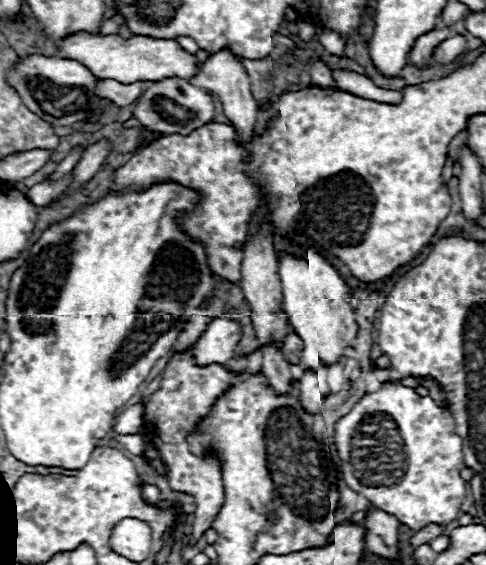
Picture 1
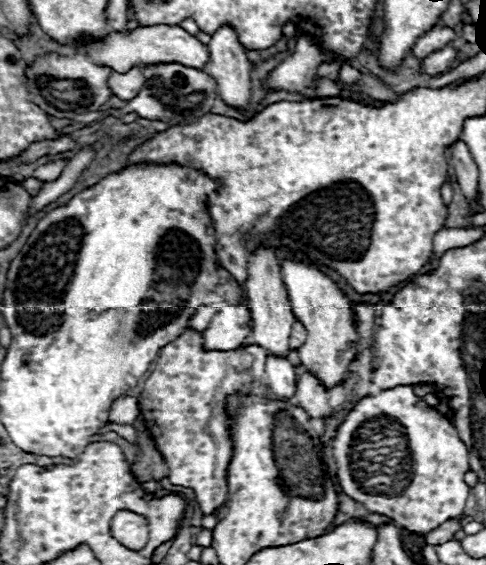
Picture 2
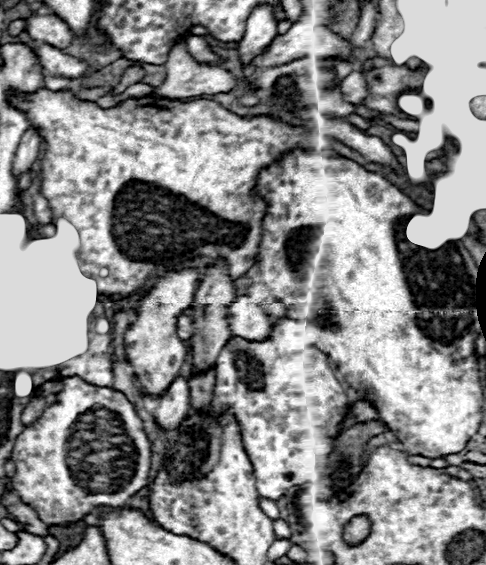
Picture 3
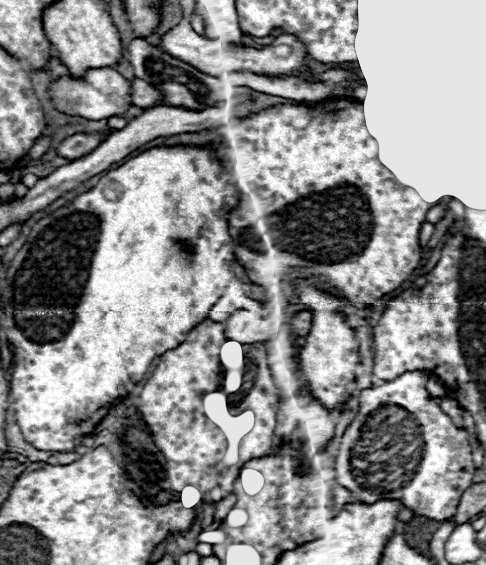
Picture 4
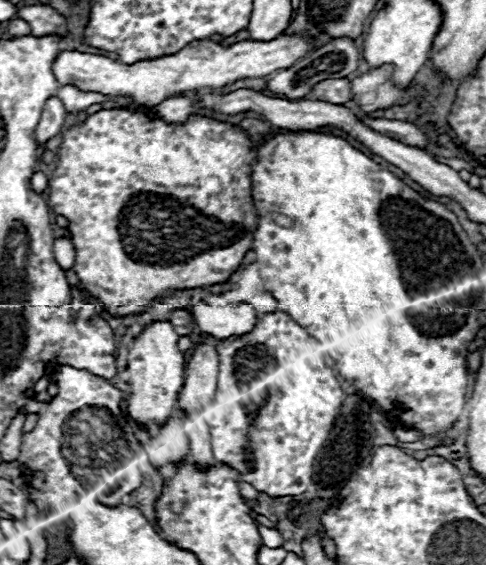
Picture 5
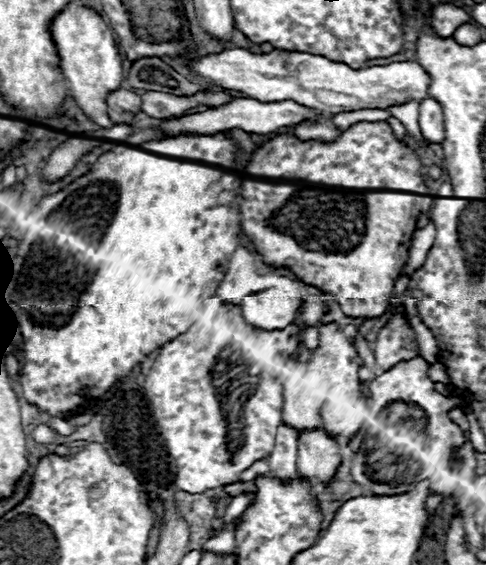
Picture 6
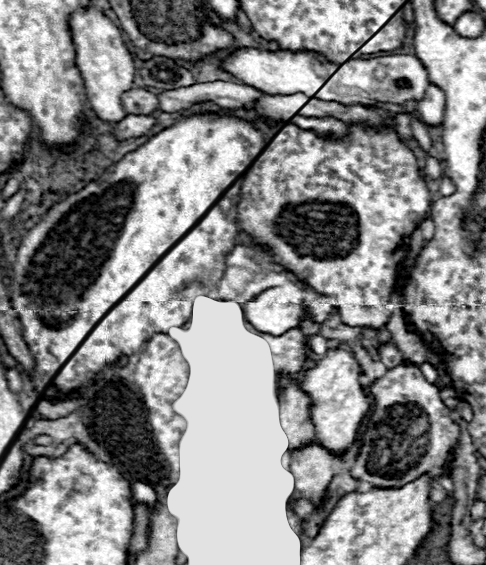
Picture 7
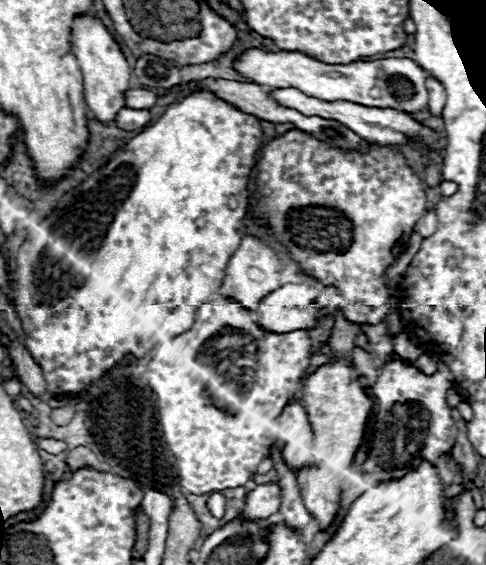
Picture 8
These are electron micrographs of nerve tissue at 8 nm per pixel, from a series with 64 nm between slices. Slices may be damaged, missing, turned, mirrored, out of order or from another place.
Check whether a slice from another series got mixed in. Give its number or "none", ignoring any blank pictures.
none

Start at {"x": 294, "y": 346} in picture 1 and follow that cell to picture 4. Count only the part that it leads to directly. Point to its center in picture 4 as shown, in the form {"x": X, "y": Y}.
{"x": 302, "y": 326}

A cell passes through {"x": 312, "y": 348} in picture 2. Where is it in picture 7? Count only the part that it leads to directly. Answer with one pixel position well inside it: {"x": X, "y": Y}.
{"x": 339, "y": 404}

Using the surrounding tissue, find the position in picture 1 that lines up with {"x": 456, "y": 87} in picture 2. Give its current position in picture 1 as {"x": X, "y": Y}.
{"x": 455, "y": 79}

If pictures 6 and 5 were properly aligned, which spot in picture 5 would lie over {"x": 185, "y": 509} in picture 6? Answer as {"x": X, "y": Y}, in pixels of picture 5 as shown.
{"x": 300, "y": 513}

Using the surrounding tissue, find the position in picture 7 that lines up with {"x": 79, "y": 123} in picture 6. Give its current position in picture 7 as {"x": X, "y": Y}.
{"x": 89, "y": 117}

